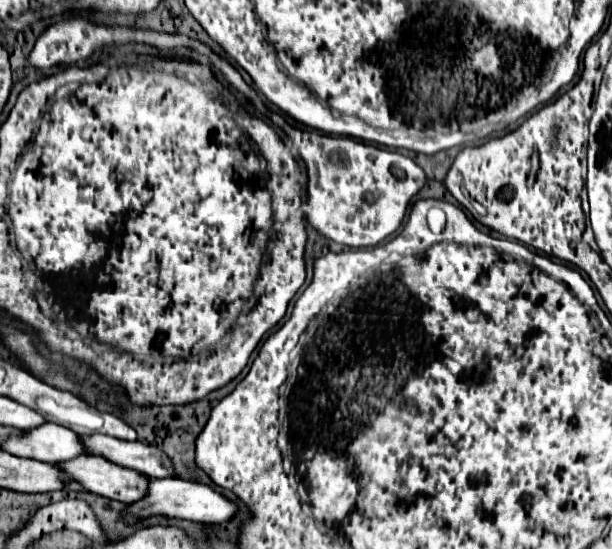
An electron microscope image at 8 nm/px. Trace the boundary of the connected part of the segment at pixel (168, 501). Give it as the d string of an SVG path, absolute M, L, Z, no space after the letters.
M168 477L168 479L152 479L148 487L148 497L132 503L128 507L128 513L132 515L132 519L142 519L150 515L166 515L166 517L220 525L220 523L228 523L238 513L238 505L226 499L222 493L214 491L210 485L204 485L198 481L186 481L178 477L172 477L172 479Z

